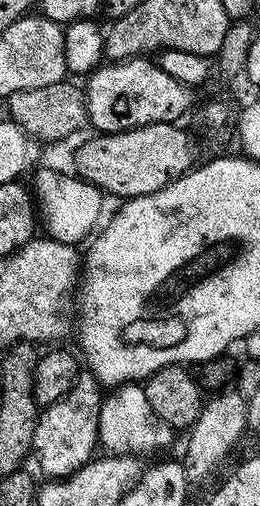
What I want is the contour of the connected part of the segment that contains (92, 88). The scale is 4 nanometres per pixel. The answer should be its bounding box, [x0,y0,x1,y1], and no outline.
[86,56,192,134]

